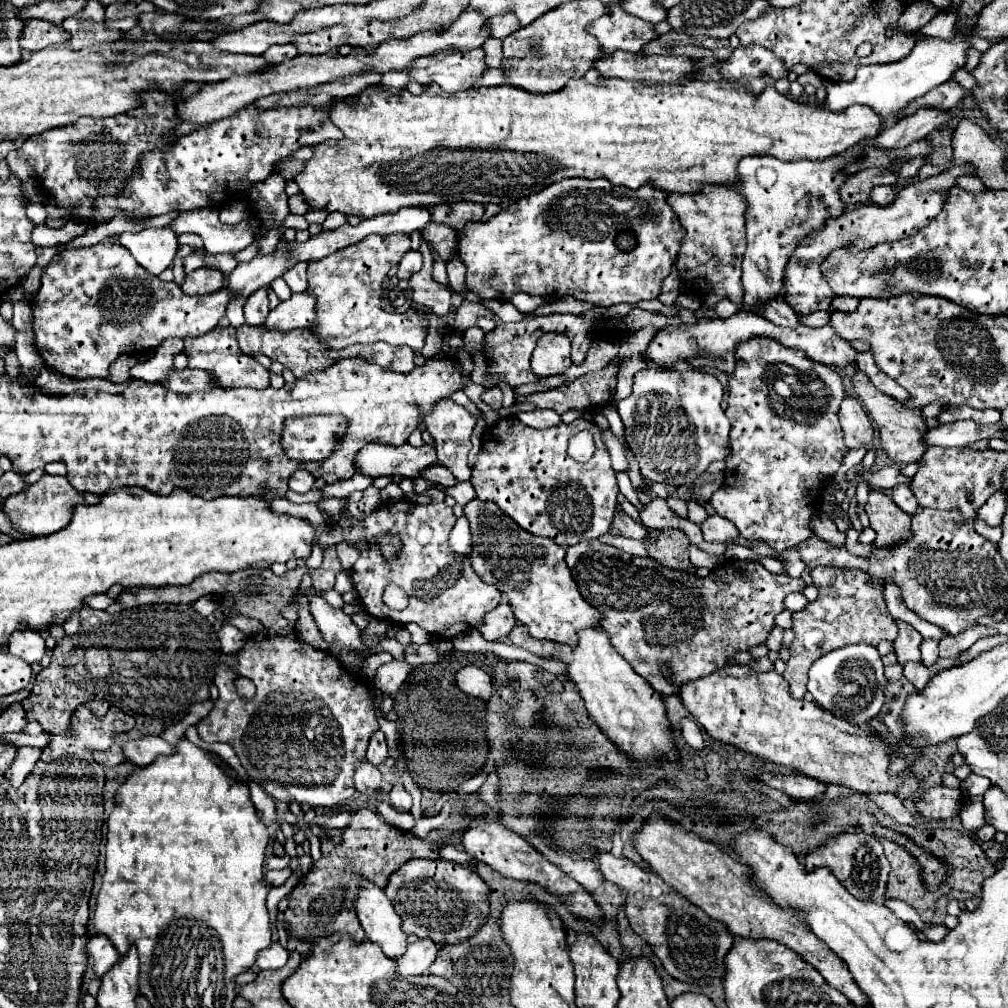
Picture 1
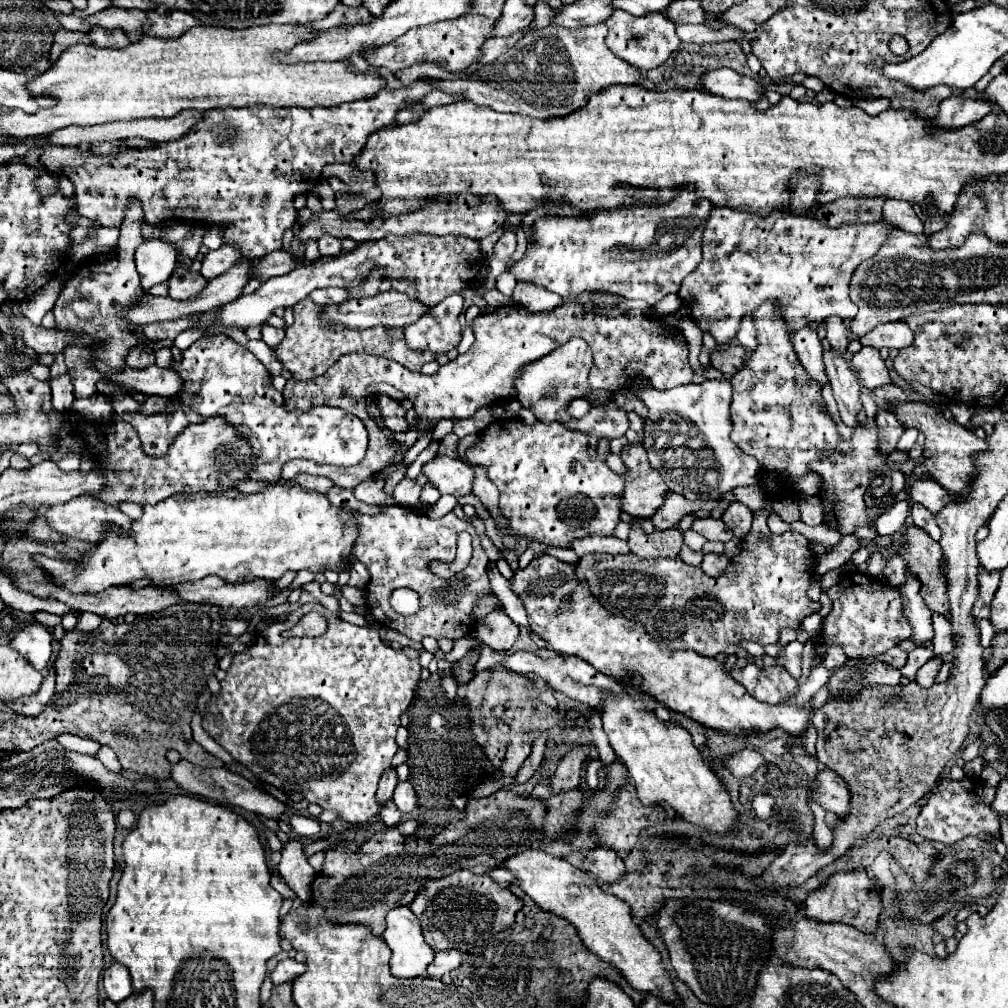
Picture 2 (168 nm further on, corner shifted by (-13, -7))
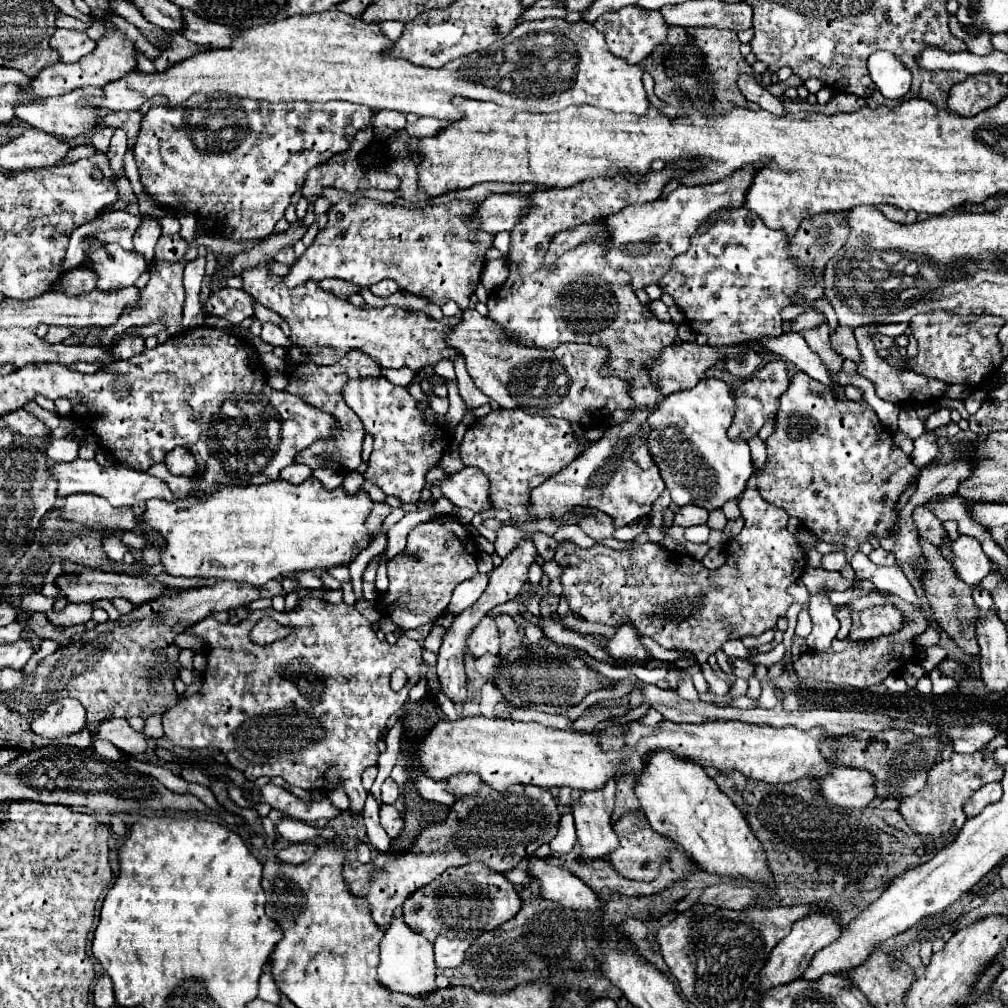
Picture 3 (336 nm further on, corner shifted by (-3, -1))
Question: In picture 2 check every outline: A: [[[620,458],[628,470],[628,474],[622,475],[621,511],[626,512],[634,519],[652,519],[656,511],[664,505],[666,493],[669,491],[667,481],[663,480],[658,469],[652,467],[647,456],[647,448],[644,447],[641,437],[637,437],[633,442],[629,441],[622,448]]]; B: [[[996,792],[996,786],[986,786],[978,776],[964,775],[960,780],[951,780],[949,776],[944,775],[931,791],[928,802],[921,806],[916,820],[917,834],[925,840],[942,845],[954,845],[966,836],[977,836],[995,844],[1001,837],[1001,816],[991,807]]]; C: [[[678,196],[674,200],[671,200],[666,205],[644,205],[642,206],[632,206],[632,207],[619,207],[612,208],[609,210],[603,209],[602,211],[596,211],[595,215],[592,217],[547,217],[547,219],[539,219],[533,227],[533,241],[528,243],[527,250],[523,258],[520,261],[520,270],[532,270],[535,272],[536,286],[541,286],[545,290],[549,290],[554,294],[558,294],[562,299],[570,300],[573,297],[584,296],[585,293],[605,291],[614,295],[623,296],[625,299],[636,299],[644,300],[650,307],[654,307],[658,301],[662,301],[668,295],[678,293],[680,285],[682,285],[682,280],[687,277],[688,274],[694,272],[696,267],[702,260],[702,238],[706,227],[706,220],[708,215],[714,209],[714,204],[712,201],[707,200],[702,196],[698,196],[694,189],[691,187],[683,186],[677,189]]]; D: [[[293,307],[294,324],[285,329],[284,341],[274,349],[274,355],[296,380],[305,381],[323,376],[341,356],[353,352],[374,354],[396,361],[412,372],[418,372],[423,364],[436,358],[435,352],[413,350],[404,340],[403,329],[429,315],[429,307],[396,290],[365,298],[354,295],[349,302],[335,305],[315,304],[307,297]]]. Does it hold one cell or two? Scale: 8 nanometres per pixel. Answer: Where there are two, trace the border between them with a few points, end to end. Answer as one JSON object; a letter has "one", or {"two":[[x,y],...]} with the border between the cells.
{"A":"one","B":"one","C":"one","D":{"two":[[325,305],[319,315],[330,322],[340,322],[352,328],[385,325],[402,329]]}}

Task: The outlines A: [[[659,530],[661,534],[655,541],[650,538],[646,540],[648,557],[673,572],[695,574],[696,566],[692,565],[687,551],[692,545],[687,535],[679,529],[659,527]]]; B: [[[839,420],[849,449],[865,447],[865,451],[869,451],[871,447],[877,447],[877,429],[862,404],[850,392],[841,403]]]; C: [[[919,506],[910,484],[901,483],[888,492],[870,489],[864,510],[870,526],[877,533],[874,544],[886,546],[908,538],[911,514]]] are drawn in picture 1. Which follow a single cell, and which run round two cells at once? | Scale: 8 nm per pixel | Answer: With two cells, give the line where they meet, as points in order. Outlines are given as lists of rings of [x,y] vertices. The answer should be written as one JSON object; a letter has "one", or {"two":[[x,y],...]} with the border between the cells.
{"A":"one","B":"one","C":{"two":[[888,492],[891,499],[901,509],[910,514]]}}

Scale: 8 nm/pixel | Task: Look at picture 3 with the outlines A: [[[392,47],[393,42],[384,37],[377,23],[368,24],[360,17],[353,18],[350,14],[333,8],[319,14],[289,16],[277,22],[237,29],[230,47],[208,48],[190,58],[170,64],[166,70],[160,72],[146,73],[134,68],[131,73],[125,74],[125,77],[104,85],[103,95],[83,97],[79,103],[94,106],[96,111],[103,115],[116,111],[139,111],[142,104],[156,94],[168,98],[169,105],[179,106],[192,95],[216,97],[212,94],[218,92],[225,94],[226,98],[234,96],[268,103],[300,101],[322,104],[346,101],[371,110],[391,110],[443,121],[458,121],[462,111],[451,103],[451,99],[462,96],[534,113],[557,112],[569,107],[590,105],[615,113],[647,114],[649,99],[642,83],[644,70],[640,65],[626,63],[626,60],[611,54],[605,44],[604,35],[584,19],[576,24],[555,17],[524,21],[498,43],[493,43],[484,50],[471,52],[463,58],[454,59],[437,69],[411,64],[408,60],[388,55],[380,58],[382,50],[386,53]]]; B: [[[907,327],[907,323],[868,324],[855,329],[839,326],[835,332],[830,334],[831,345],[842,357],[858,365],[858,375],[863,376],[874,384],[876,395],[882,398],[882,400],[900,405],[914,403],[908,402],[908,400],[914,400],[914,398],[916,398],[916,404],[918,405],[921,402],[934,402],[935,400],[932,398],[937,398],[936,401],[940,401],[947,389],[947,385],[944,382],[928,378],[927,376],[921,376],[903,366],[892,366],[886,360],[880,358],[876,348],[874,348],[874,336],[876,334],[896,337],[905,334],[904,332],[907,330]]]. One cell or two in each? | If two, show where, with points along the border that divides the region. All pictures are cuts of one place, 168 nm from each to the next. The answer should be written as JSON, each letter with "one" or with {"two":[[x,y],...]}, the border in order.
{"A":"one","B":{"two":[[853,329],[852,333],[861,358],[858,364]]}}

